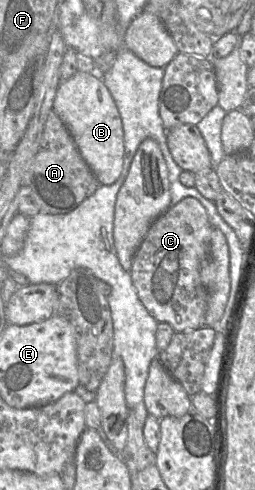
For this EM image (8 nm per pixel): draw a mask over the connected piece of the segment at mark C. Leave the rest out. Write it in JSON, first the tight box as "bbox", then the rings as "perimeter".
{"bbox":[130,197,212,332],"perimeter":[[[185,197],[150,225],[134,256],[130,274],[140,301],[157,322],[170,324],[175,332],[205,326],[209,291],[202,282],[201,269],[209,257],[212,229],[202,203]]]}

